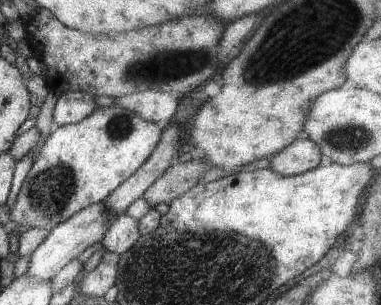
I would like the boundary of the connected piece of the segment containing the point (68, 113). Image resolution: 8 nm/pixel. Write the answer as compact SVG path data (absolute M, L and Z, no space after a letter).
M63 90L57 94L52 112L52 126L76 123L89 116L95 109L94 96L83 91Z

